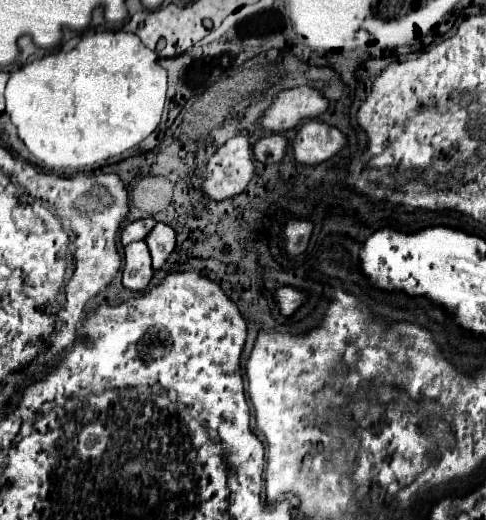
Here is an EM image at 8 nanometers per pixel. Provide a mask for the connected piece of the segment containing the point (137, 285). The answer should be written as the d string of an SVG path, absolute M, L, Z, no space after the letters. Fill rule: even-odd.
M135 241L129 243L123 249L123 287L131 289L131 291L143 291L151 277L153 277L153 269L151 269L151 255L149 249L145 245L145 241Z

